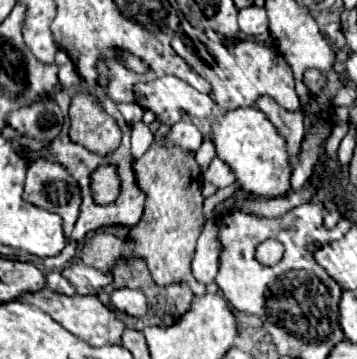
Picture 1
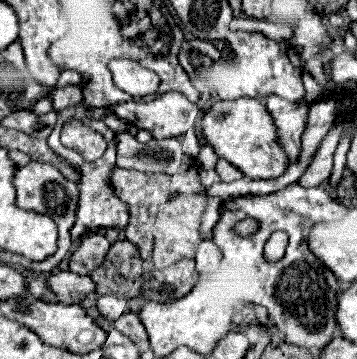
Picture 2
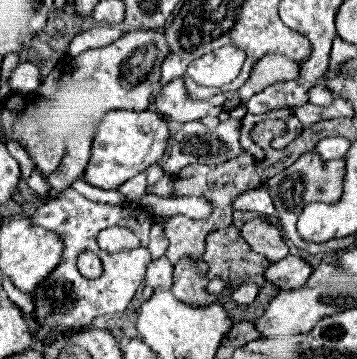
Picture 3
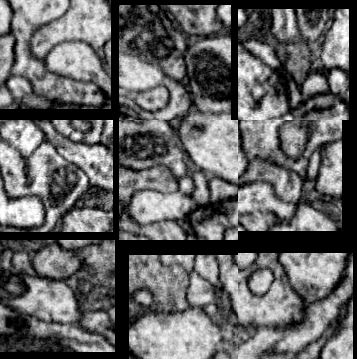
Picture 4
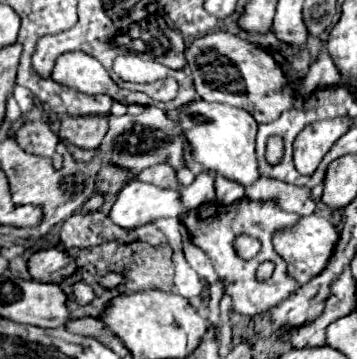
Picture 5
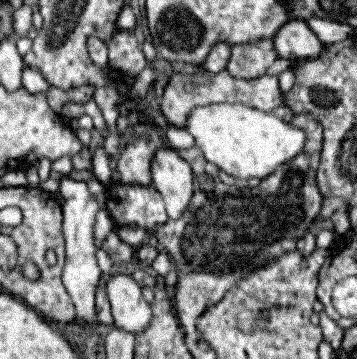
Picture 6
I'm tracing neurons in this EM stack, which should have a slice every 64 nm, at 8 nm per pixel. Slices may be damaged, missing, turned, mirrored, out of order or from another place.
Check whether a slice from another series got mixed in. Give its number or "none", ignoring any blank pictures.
6

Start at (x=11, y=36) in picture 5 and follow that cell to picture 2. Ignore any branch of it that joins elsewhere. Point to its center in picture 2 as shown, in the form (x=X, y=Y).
(x=1, y=24)

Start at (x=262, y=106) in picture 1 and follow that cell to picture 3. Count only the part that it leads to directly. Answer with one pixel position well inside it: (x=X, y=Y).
(x=71, y=168)

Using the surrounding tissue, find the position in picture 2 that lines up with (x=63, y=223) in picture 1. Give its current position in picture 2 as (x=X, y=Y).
(x=58, y=229)

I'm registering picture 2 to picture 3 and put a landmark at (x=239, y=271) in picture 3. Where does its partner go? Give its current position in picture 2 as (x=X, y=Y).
(x=112, y=282)

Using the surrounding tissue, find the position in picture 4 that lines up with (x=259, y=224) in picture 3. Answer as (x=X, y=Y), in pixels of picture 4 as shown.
(x=91, y=216)

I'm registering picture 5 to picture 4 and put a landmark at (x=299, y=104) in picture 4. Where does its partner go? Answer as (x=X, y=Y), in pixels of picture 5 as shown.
(x=306, y=100)

